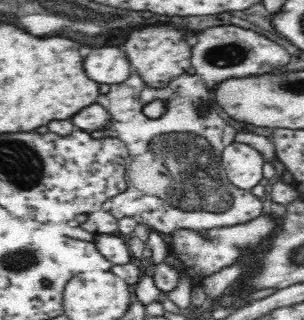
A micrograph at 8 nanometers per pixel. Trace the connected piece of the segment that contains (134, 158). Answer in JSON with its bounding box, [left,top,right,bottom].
[90,72,263,238]

